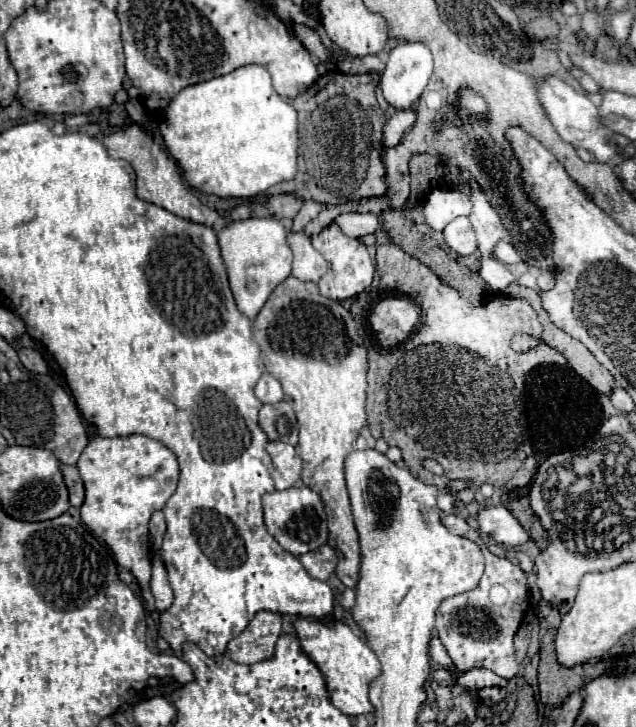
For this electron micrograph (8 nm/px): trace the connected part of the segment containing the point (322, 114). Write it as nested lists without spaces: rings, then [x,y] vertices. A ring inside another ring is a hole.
[[[330,70],[320,76],[310,90],[292,100],[292,106],[298,112],[298,120],[306,122],[300,124],[300,154],[302,158],[308,156],[310,162],[308,166],[304,160],[304,166],[312,174],[310,194],[314,200],[336,204],[382,196],[386,192],[386,172],[380,160],[386,116],[376,102],[376,80],[370,74],[352,76],[340,70]],[[328,138],[332,140],[330,146]],[[334,138],[338,138],[338,146],[334,146]]]

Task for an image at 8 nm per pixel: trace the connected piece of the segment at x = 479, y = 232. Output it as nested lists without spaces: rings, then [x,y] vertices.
[[[470,178],[470,184],[472,184],[472,202],[474,202],[474,208],[472,208],[472,214],[470,214],[470,222],[476,230],[476,236],[478,236],[478,248],[482,252],[482,256],[490,256],[490,252],[494,250],[496,242],[500,238],[506,238],[508,236],[508,230],[502,226],[502,220],[498,218],[496,210],[488,204],[484,192],[480,188],[474,186],[474,180]]]

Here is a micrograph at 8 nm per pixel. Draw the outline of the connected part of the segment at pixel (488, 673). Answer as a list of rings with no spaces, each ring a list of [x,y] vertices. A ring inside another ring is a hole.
[[[474,668],[470,672],[464,672],[458,676],[460,684],[470,688],[470,690],[478,690],[478,688],[484,688],[484,686],[508,686],[510,680],[506,678],[500,678],[496,676],[492,670],[486,670],[486,668]]]

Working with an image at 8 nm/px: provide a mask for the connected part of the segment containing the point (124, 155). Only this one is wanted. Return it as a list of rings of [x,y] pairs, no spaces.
[[[138,124],[126,126],[126,128],[116,128],[116,132],[110,132],[102,138],[102,144],[106,146],[110,158],[122,158],[126,162],[130,162],[130,166],[134,168],[138,180],[136,180],[136,194],[140,200],[152,202],[156,206],[166,208],[168,212],[192,220],[192,222],[200,222],[206,224],[214,230],[220,230],[222,226],[228,224],[228,220],[224,216],[220,216],[216,210],[206,208],[190,190],[186,190],[186,186],[182,184],[182,176],[180,170],[176,166],[174,160],[160,160],[156,158],[156,148],[154,148],[154,140],[150,134],[146,134],[146,130],[142,130]]]

